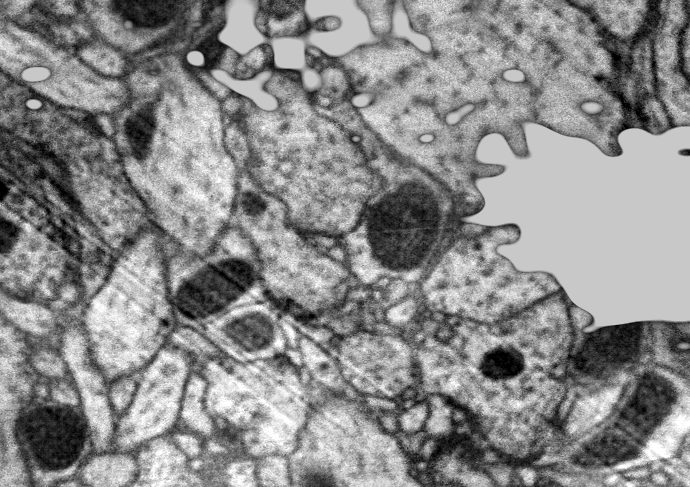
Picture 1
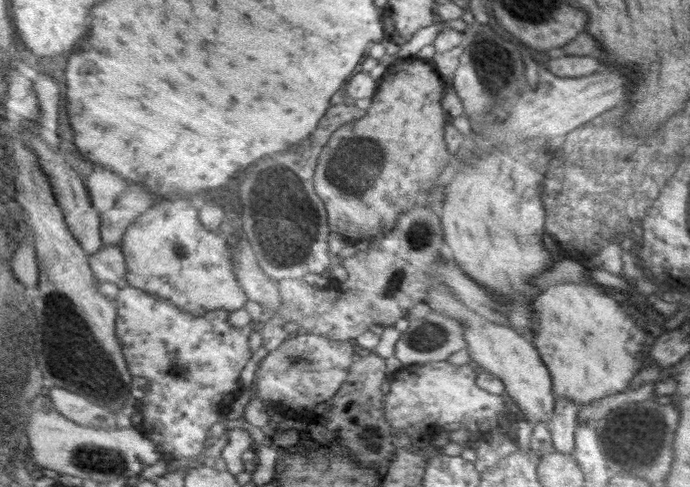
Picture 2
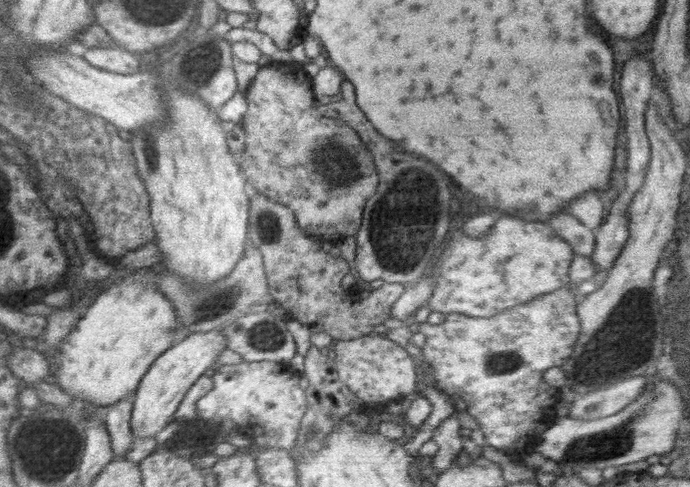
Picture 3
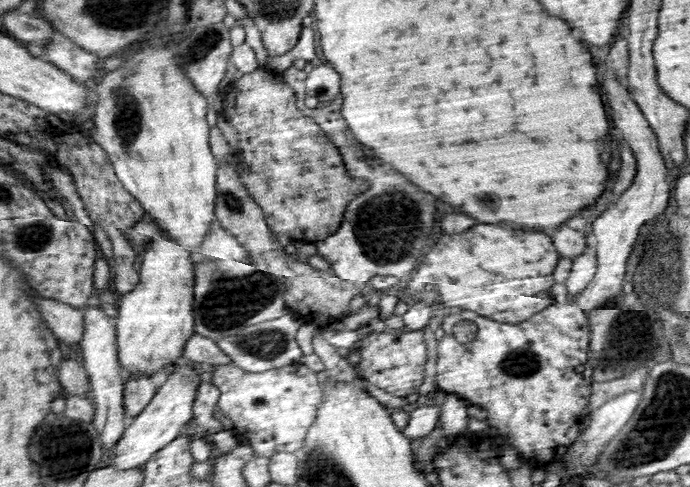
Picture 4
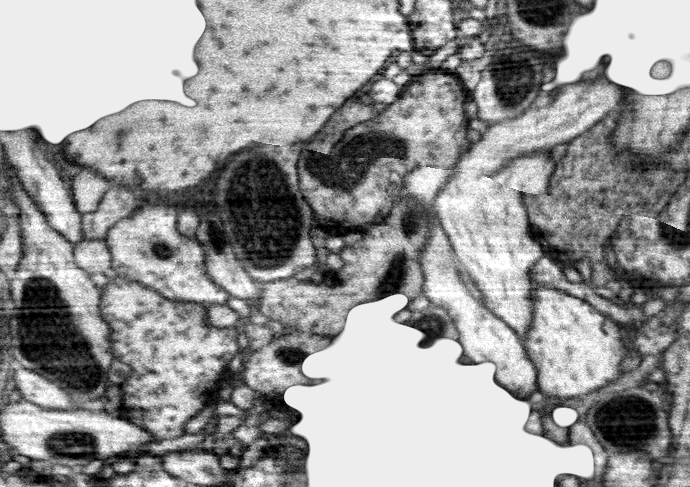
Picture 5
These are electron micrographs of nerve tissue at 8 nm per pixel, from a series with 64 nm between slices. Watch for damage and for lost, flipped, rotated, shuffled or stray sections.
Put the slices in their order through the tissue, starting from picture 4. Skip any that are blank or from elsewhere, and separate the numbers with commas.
4, 1, 3, 2, 5

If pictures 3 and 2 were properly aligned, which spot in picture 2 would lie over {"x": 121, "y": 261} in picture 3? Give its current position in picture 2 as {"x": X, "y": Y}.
{"x": 577, "y": 253}

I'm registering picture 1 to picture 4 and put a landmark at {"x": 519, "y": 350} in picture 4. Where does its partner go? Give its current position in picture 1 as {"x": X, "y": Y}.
{"x": 501, "y": 352}

